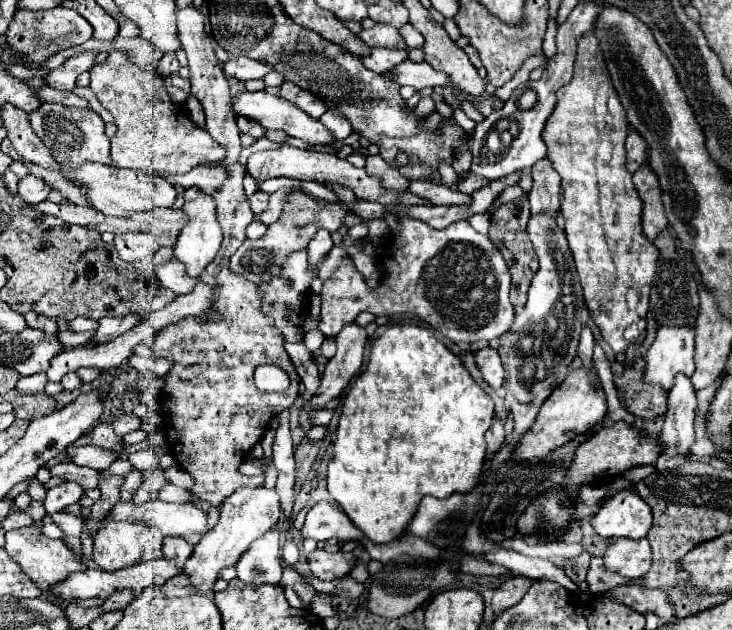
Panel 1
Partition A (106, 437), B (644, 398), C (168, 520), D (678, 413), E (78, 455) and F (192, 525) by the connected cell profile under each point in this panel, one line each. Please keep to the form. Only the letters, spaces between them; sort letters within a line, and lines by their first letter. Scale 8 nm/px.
A
B
C F
D
E

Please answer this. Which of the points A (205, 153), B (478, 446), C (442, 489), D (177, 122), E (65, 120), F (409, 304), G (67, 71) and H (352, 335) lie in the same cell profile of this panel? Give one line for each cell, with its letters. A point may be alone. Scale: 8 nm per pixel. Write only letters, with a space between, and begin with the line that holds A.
A D
B C
E
F
G
H

